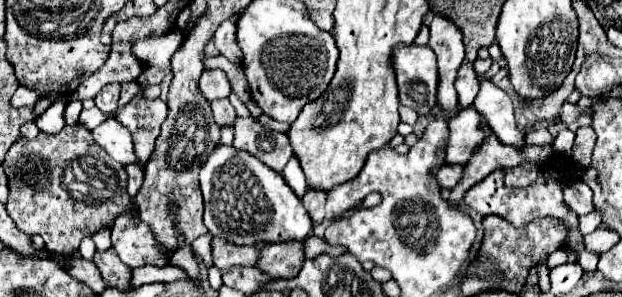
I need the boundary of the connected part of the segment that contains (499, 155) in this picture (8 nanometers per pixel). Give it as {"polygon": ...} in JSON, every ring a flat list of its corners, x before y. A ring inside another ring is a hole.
{"polygon":[[492,132,486,136,486,142,470,158,464,168,464,178,450,192,450,204,460,204,462,196,476,182,484,180,490,172,498,168,514,168,522,162,546,162,552,156,552,146,526,146,526,150,514,150,512,146,502,144]]}

